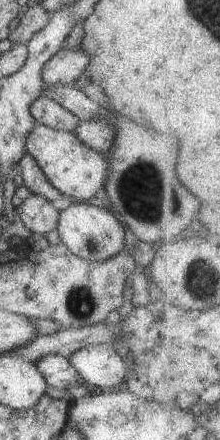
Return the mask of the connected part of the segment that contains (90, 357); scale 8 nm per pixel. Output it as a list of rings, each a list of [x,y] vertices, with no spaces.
[[[94,344],[70,354],[69,362],[78,371],[81,383],[95,391],[117,389],[128,373],[128,365],[112,345]]]

